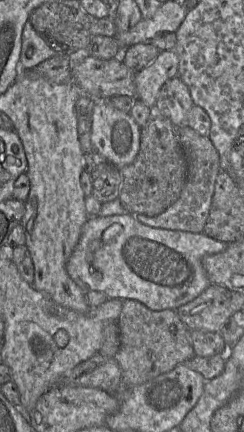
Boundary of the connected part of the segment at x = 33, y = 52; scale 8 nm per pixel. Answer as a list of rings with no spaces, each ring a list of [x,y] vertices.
[[[28,20],[22,32],[20,69],[31,70],[56,54],[57,52],[48,46]]]

